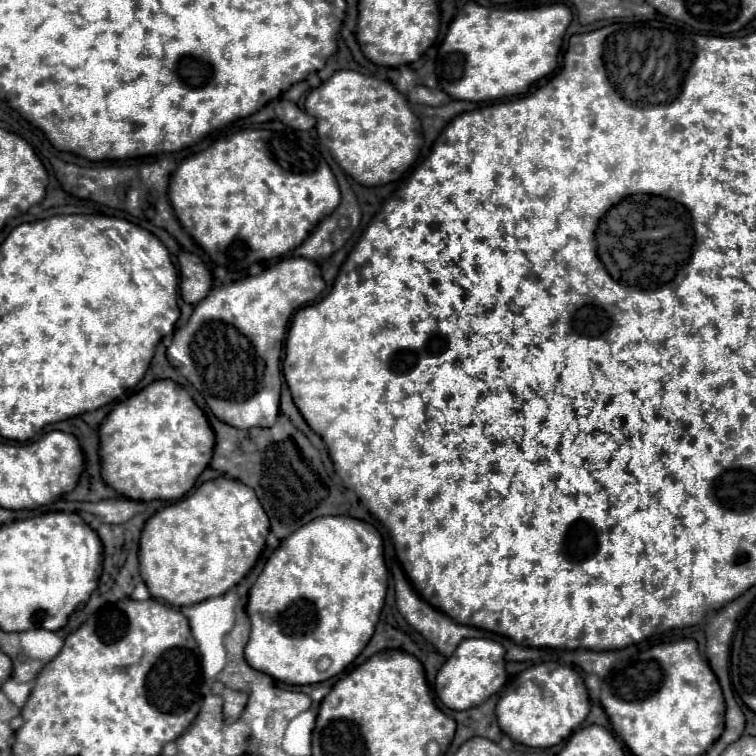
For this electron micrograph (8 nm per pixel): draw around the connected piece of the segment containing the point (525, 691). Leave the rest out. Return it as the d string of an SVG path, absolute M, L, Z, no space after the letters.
M542 662L526 668L514 680L514 688L510 688L496 706L502 732L530 748L550 748L564 742L586 720L588 712L590 700L582 676L574 668L556 662Z

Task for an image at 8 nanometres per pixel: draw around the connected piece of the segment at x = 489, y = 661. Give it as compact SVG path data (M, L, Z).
M468 638L446 660L436 676L436 696L450 710L468 710L480 706L490 696L498 694L508 680L504 646L488 638Z

